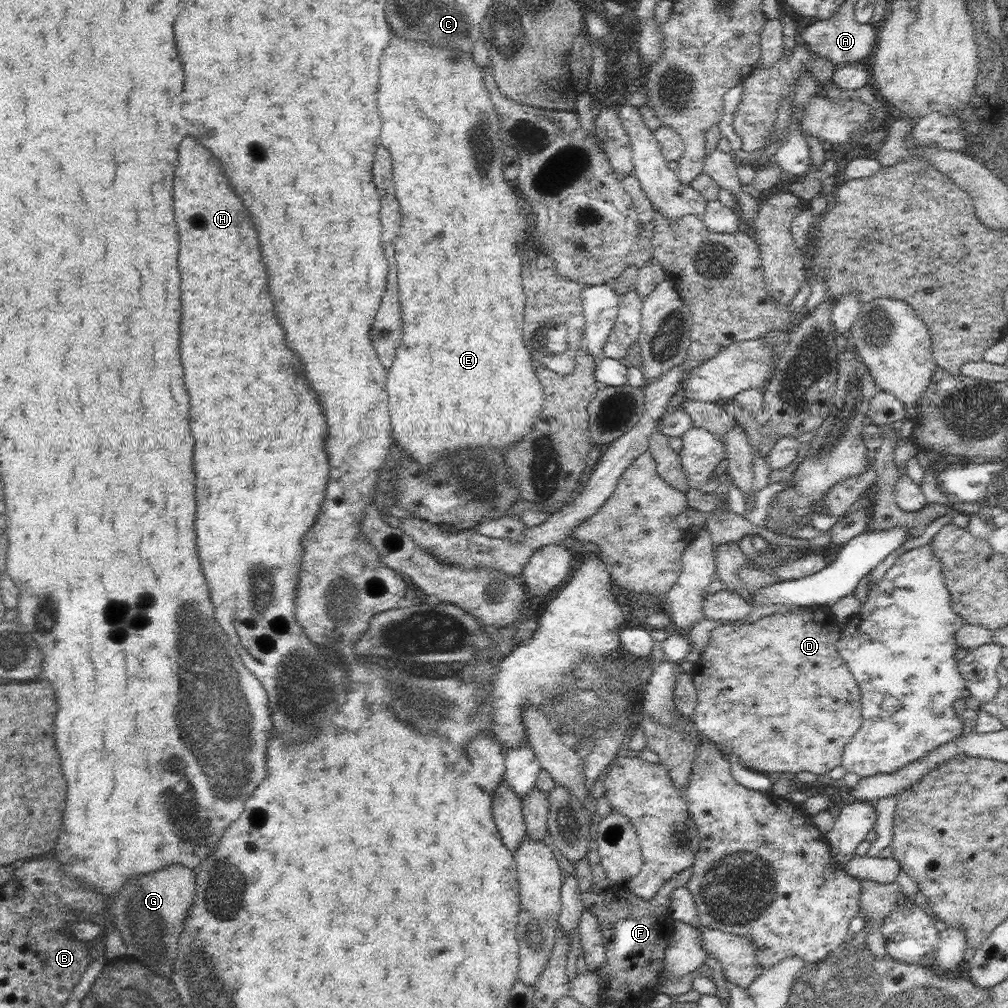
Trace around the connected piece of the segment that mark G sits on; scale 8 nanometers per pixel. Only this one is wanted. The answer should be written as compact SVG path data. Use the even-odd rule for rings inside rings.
M183 864L131 876L109 903L115 927L128 947L127 956L143 963L154 973L171 979L179 936L195 901L196 887L195 873Z

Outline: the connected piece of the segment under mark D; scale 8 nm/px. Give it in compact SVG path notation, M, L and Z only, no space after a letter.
M813 605L802 606L792 613L774 613L759 619L750 624L744 622L722 622L710 635L709 643L704 652L700 655L698 662L691 670L693 683L697 691L698 705L694 710L693 722L696 730L710 739L712 743L719 746L725 753L733 752L738 761L752 771L769 774L777 777L783 773L798 774L803 771L814 773L815 775L826 775L832 769L842 764L843 750L856 736L856 732L862 726L861 693L854 675L850 672L848 665L839 655L837 642L841 635L840 626L830 606Z

